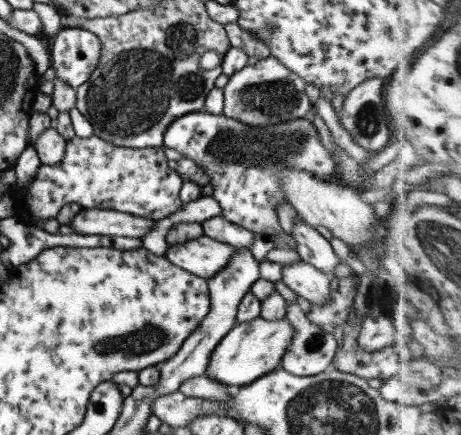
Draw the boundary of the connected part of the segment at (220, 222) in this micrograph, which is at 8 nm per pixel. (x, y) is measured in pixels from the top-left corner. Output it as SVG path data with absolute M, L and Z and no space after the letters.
M223 216L212 217L201 225L204 236L211 237L234 248L250 248L254 242L254 232L230 223Z

